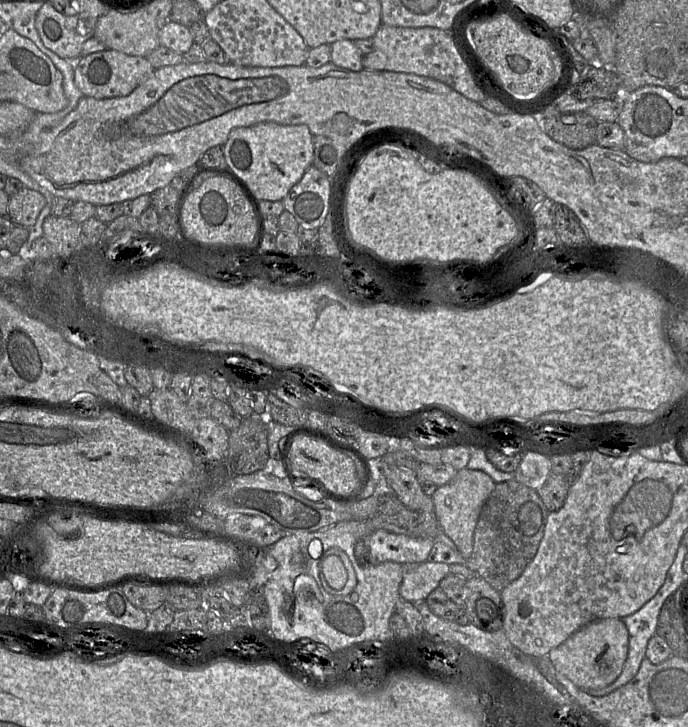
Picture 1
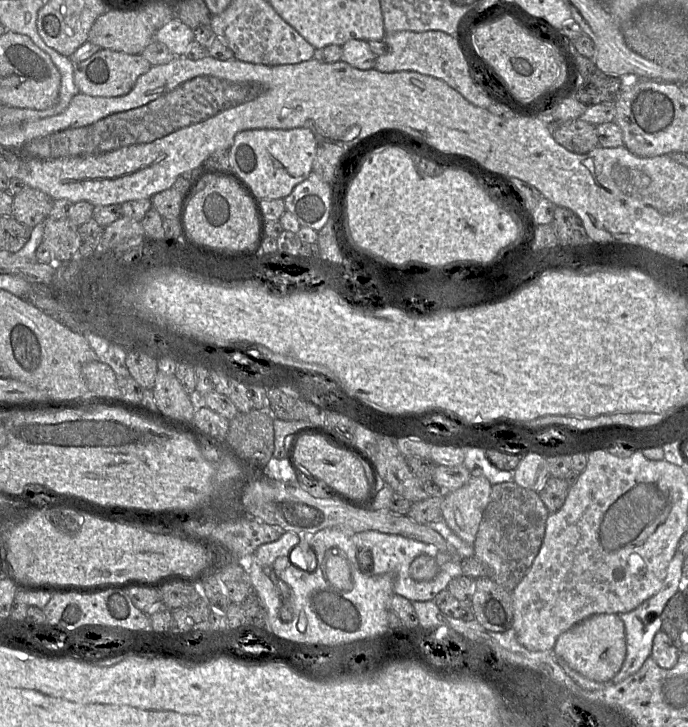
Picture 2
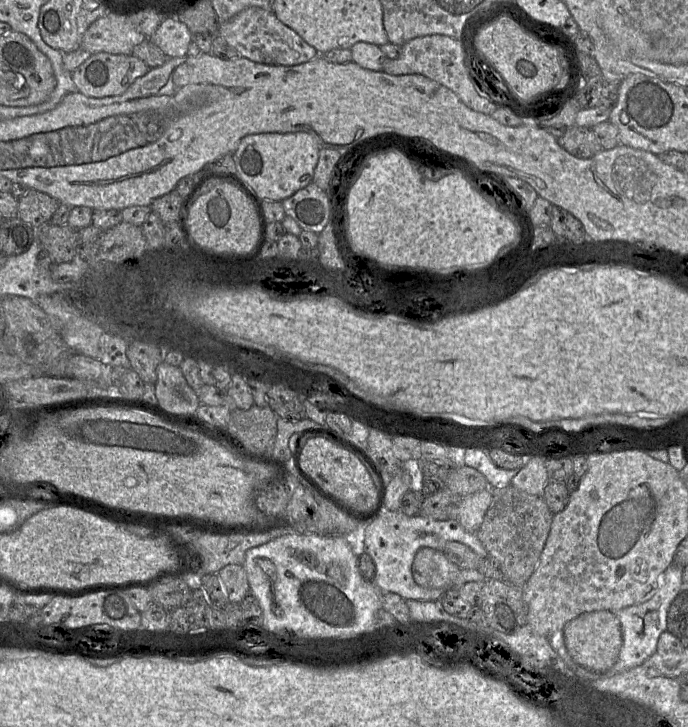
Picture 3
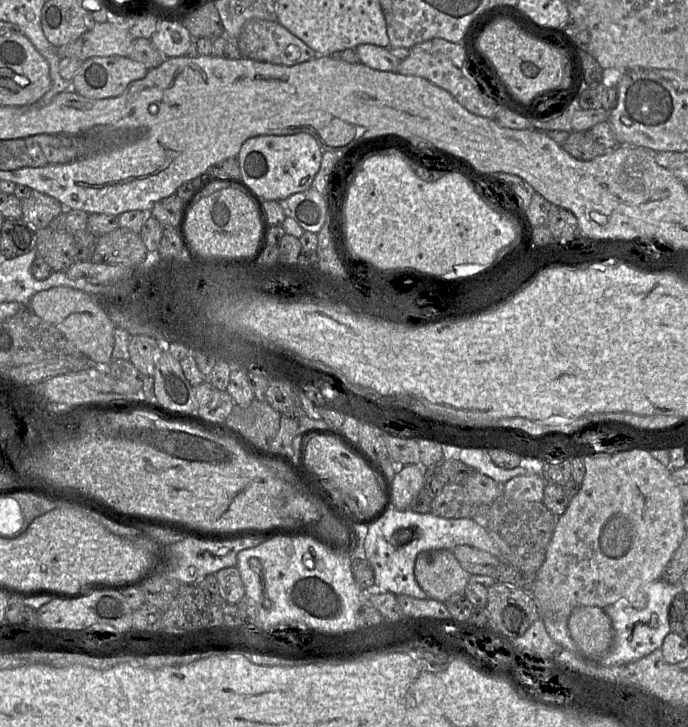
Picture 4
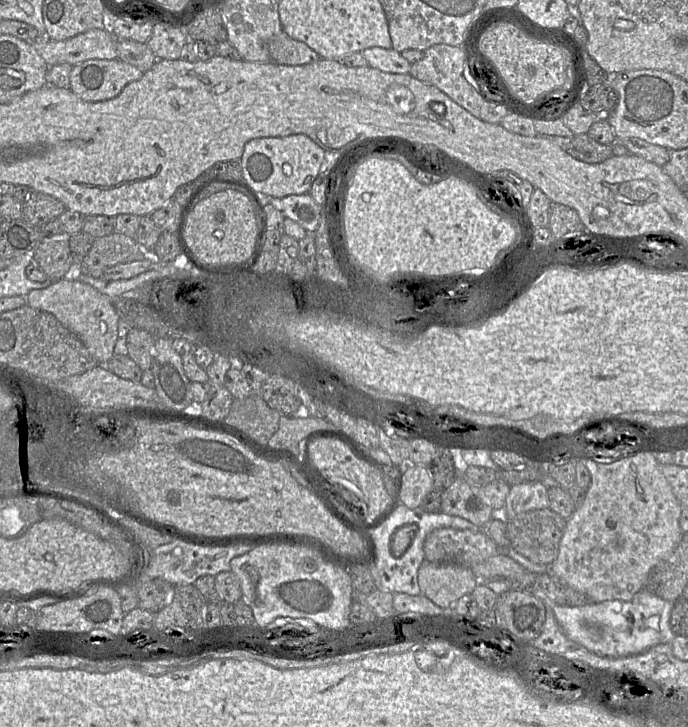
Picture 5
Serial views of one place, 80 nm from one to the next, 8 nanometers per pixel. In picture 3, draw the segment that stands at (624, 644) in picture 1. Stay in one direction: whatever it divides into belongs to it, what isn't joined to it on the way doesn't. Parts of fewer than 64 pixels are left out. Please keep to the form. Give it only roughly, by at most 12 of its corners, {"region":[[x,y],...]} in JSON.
{"region":[[582,613],[563,628],[573,661],[606,672],[622,647],[615,613]]}

